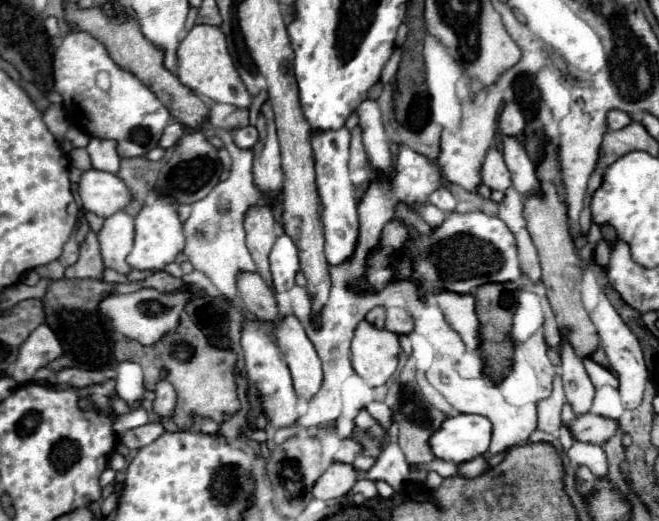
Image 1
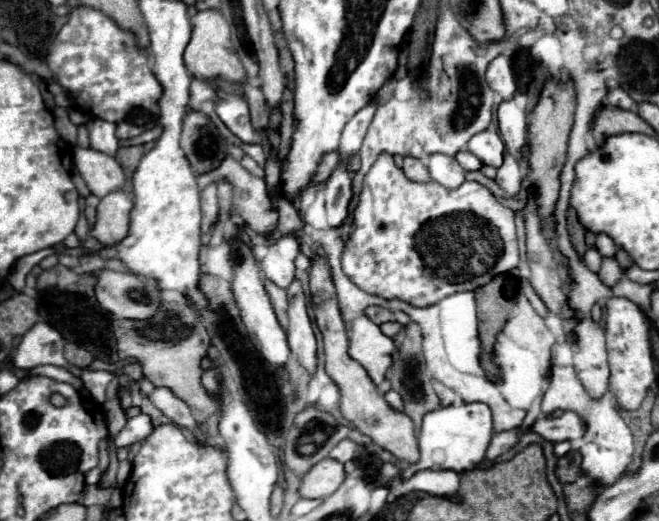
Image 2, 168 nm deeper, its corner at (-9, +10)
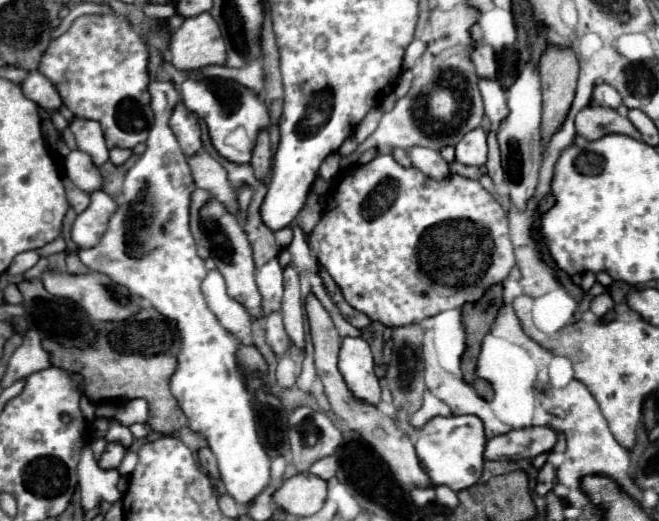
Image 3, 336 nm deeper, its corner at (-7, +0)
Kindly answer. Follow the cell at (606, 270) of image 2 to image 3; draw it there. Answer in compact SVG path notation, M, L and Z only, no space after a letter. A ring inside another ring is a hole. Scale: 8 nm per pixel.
M604 288L604 292L600 294L600 296L596 296L594 300L592 300L592 304L590 304L590 310L598 316L598 318L602 318L610 308L614 306L614 300L612 300L612 294L608 292L608 288Z

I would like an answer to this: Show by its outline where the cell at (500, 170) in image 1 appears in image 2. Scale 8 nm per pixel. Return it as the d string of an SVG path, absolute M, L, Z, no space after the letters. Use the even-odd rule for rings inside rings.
M486 128L470 138L468 152L472 152L482 164L498 168L502 164L504 142L500 140L500 134L494 128Z

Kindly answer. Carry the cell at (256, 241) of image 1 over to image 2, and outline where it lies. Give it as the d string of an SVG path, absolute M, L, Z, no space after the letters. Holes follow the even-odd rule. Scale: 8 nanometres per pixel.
M226 156L226 158L220 162L218 168L214 168L214 170L210 170L210 172L198 176L198 186L200 186L200 188L206 188L208 184L212 184L212 182L216 182L216 180L226 180L228 184L232 184L234 194L236 194L236 196L232 198L232 208L250 224L250 228L254 228L254 230L256 230L258 234L262 234L262 236L268 236L268 234L274 232L276 222L278 222L278 212L276 212L276 210L272 208L272 204L270 204L270 198L268 198L268 194L266 194L266 184L264 184L262 178L258 178L258 176L250 174L248 170L244 170L242 164L236 162L232 156Z

